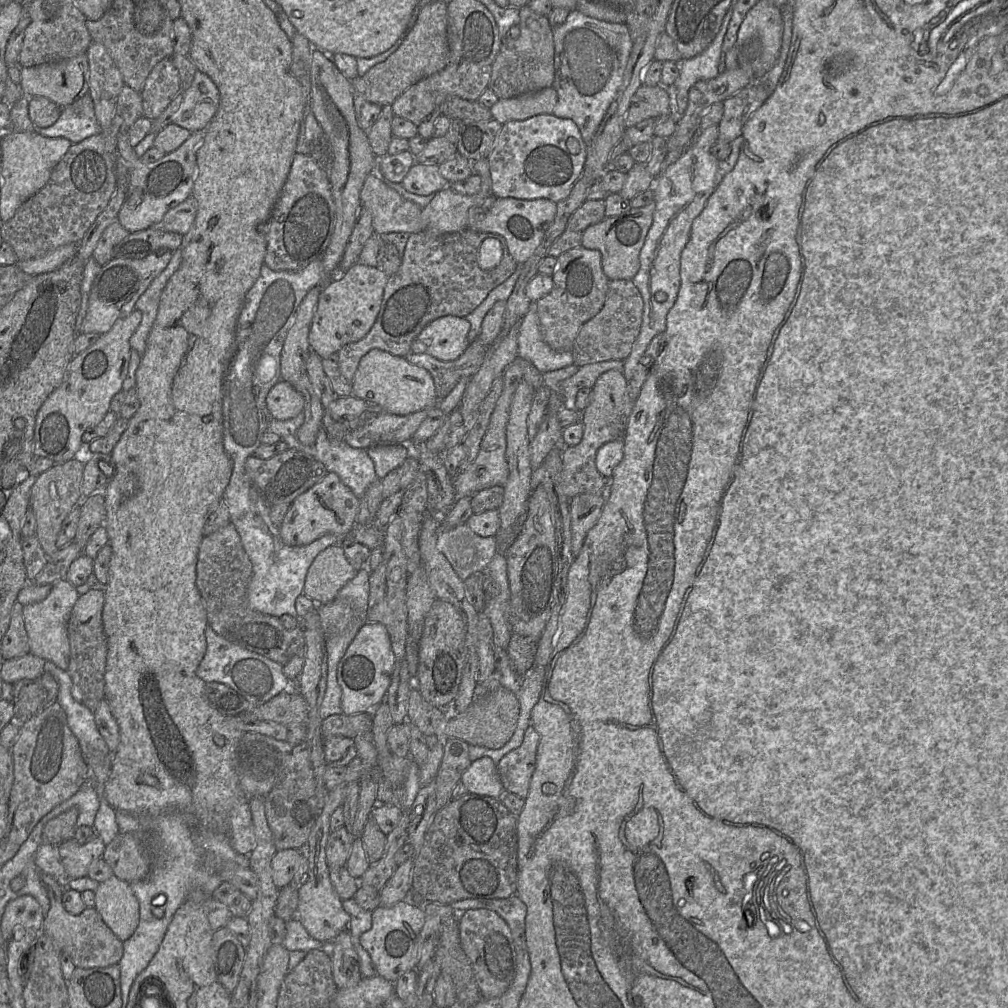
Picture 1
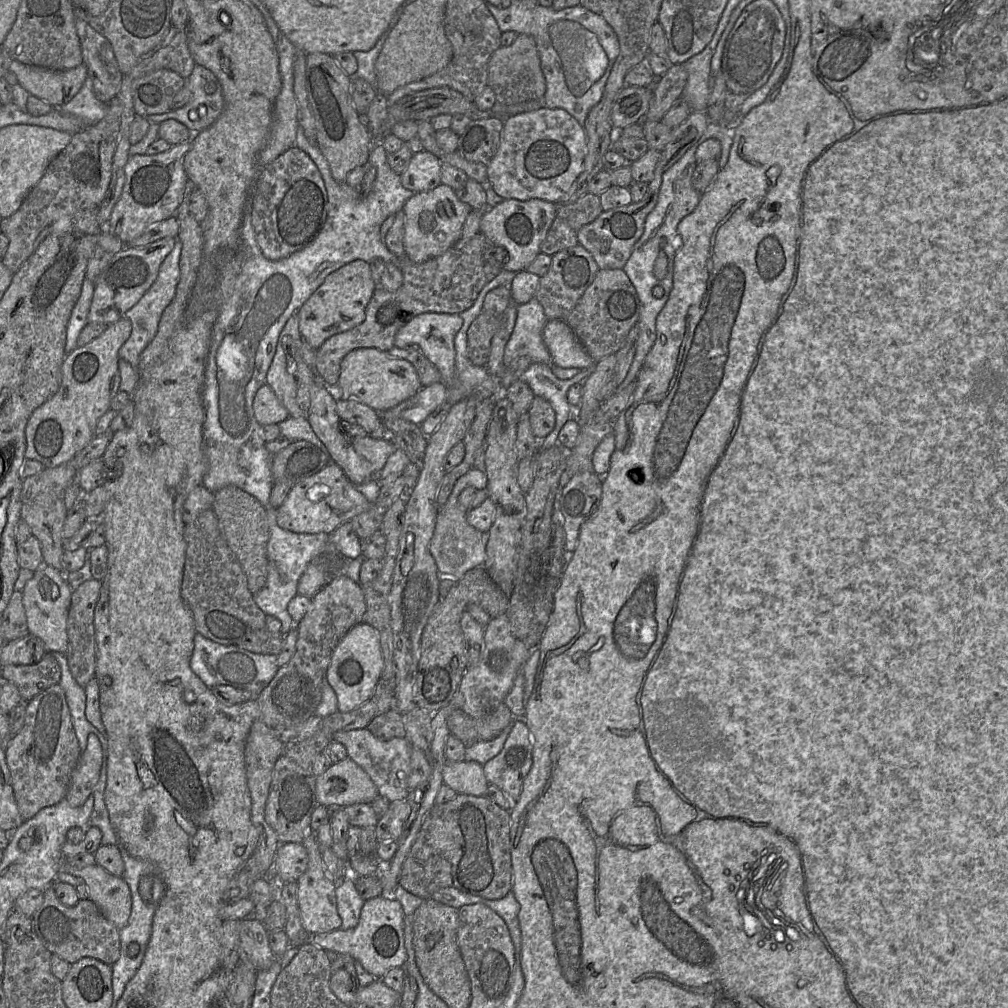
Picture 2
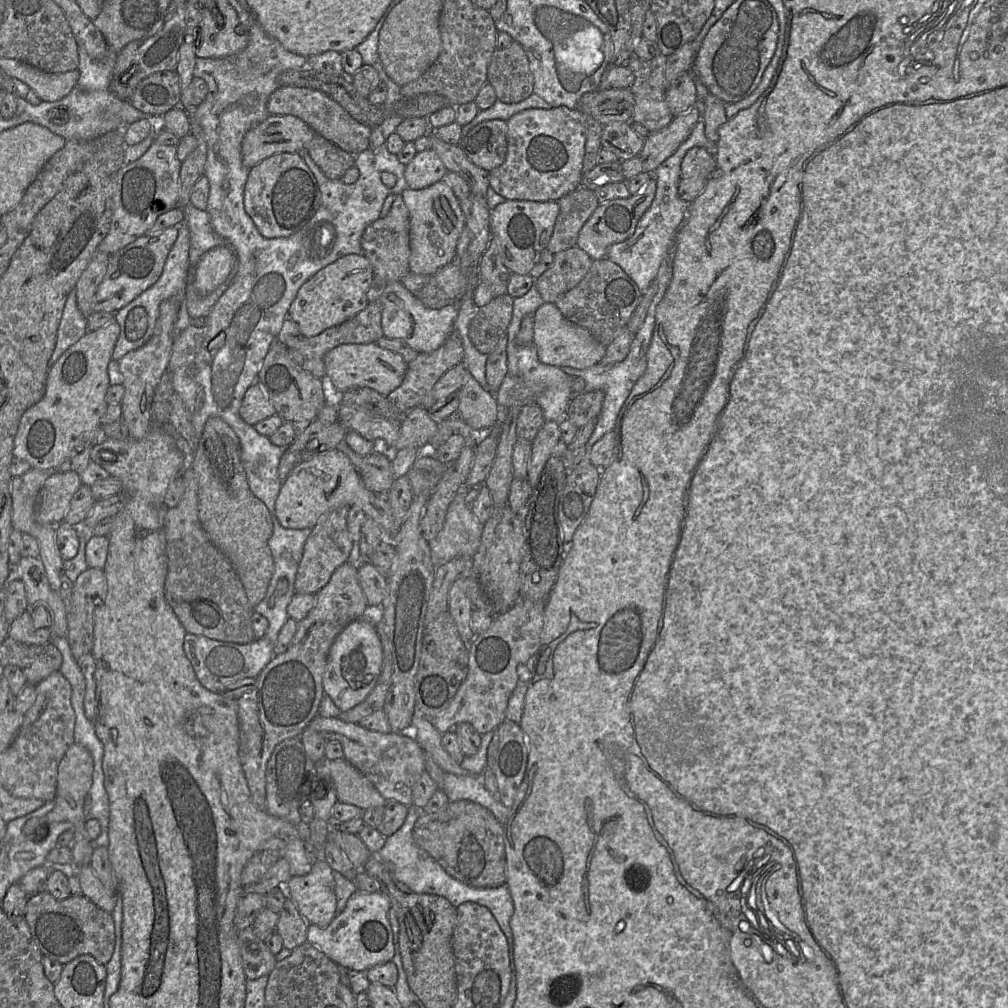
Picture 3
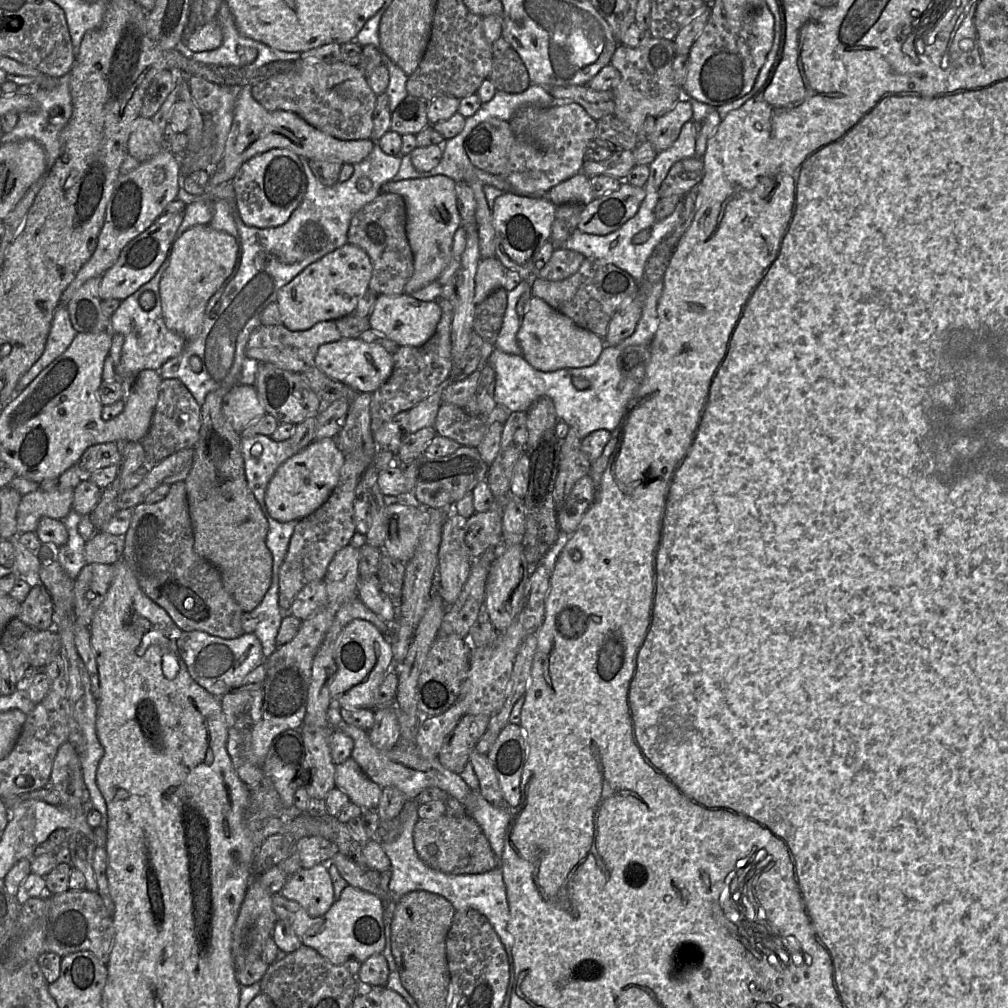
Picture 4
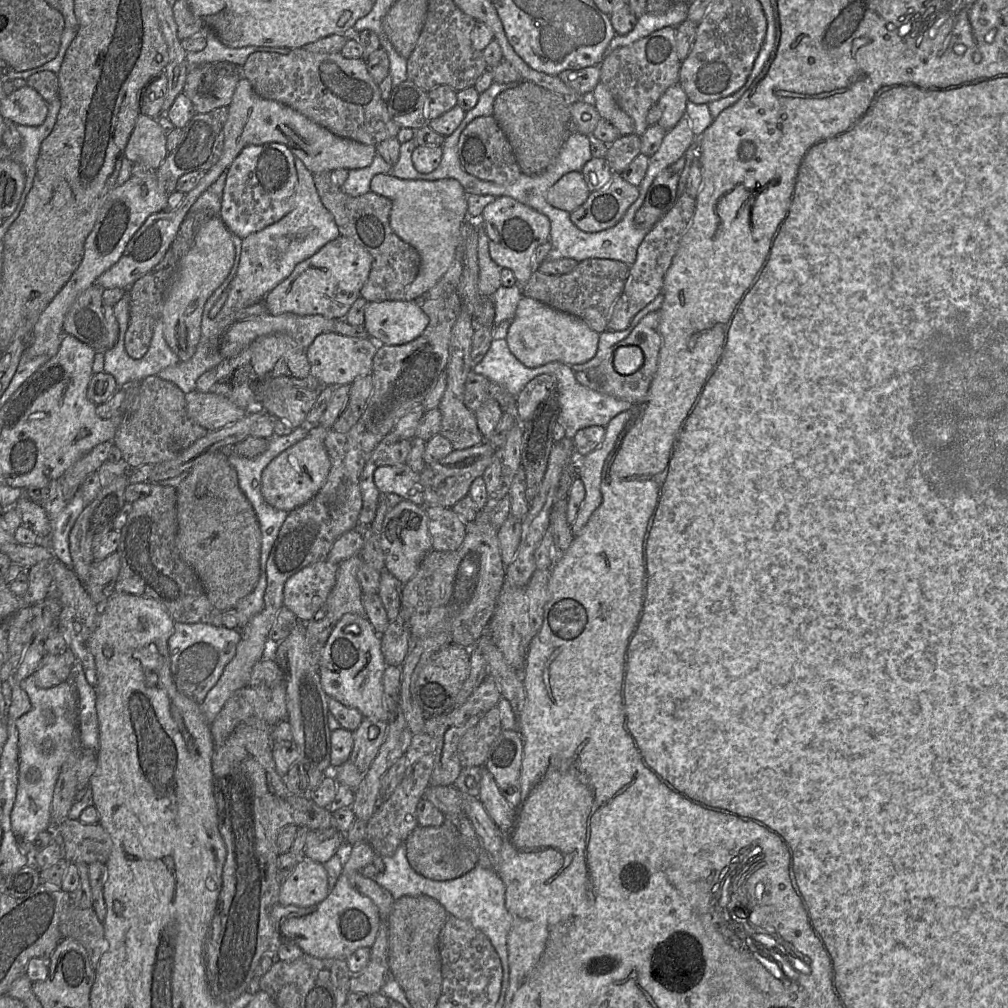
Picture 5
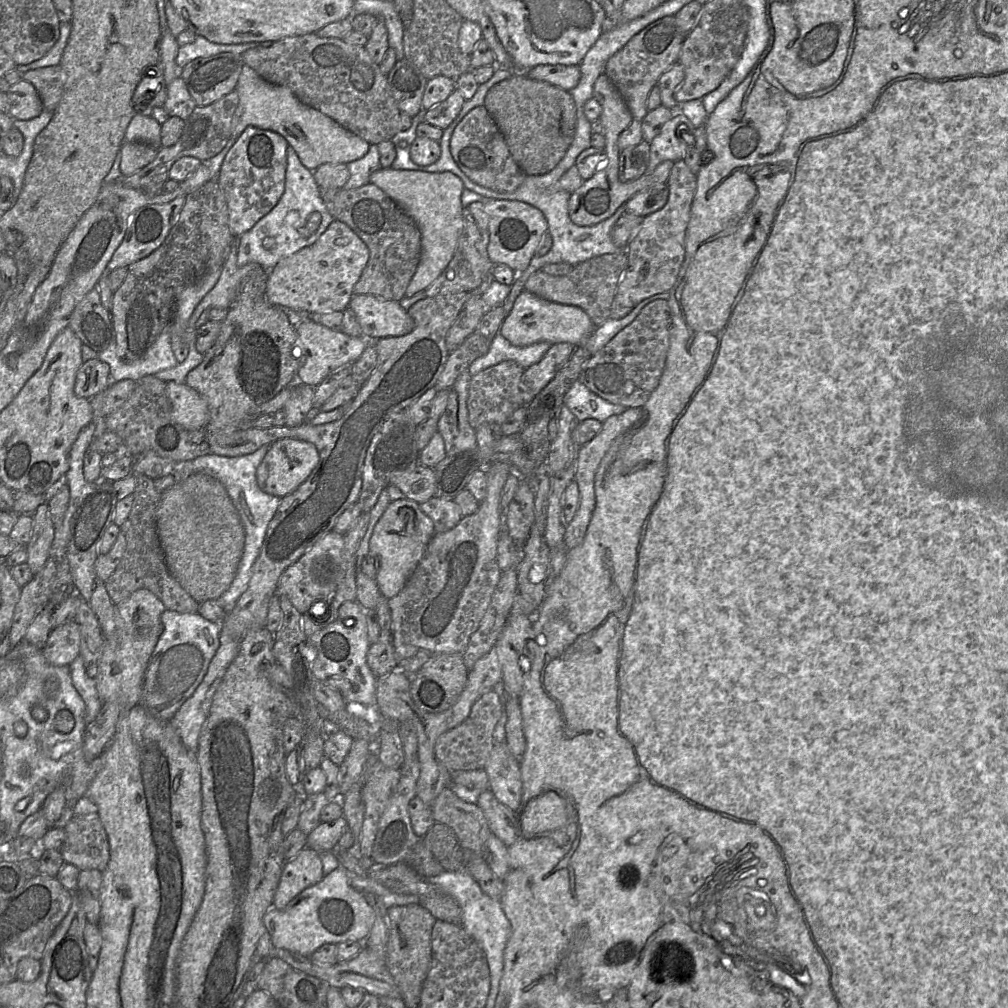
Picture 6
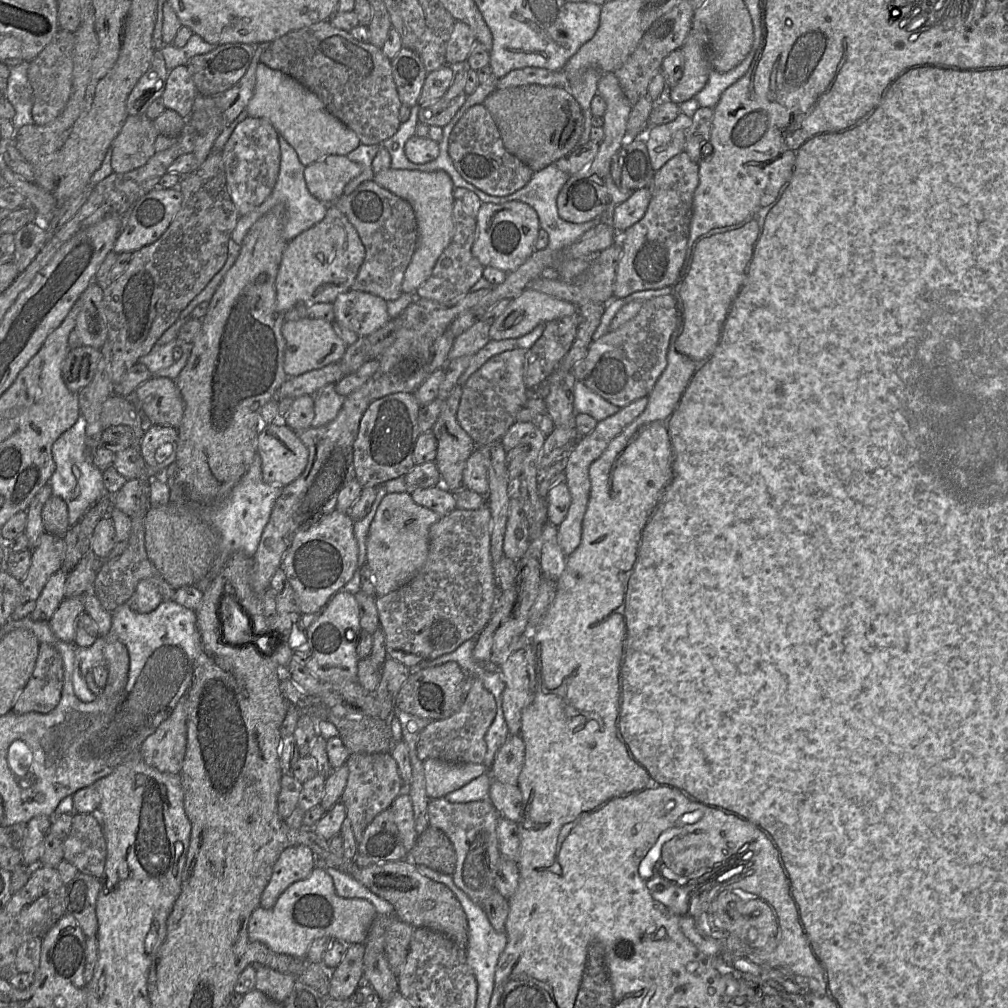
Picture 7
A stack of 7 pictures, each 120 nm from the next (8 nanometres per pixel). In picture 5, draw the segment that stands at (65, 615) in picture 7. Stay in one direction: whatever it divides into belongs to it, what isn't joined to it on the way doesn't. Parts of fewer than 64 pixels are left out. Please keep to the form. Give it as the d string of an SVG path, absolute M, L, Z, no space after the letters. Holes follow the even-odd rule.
M69 649L58 655L45 654L33 675L36 686L47 689L70 680L76 661Z

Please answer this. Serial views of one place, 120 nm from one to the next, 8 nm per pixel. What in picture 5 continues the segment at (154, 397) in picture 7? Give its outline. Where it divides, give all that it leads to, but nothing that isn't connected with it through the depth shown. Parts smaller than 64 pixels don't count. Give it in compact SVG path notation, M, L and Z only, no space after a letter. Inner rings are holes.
M197 389L186 393L185 400L188 416L208 432L233 424L248 413L224 396Z

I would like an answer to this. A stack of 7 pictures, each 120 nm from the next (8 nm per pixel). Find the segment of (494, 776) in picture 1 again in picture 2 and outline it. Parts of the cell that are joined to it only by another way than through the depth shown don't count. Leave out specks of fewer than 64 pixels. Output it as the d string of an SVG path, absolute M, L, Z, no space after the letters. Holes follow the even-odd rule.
M445 761L443 782L459 794L486 796L488 782L483 766L475 761Z

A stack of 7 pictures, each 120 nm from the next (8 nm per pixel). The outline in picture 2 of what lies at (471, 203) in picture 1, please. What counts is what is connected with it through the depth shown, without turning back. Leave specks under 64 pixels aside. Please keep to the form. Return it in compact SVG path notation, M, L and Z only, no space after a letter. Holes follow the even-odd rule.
M440 184L436 188L415 193L403 206L405 214L404 250L414 263L423 263L452 247L462 236L462 228L471 207L460 201L455 190Z

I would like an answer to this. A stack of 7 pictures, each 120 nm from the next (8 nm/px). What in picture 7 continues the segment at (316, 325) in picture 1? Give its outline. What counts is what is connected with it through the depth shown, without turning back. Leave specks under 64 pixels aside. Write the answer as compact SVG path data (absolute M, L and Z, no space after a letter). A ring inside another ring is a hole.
M329 205L325 217L316 225L289 241L283 251L275 278L277 310L285 313L299 305L333 303L336 297L350 290L365 258L365 247L348 218Z

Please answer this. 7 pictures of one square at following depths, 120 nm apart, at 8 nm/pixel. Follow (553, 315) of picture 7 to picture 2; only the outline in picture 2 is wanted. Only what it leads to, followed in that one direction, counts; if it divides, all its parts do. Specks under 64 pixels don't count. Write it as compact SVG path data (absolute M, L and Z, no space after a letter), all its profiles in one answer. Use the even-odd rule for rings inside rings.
M549 319L542 336L554 366L585 369L595 364L566 321Z

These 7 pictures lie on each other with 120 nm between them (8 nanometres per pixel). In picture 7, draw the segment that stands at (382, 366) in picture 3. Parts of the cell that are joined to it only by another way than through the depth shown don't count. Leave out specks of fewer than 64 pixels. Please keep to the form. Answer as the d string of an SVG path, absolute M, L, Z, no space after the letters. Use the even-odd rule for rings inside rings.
M304 318L285 321L281 328L286 342L284 353L284 371L287 377L296 377L303 373L321 369L331 363L339 362L344 356L347 345L334 332L332 323L317 318Z

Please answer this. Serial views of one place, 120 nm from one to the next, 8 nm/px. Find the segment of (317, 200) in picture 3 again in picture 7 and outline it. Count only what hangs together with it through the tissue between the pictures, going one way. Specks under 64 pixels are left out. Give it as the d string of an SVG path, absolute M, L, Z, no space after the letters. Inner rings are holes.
M245 116L221 151L227 190L239 216L254 211L274 189L280 168L278 137L278 132L268 120Z

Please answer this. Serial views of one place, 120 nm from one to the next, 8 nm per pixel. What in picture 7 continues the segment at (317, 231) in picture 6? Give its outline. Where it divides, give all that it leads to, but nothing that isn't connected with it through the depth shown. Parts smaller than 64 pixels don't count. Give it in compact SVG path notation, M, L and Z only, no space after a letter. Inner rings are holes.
M280 135L278 142L280 147L280 168L277 182L271 195L259 207L249 214L239 216L230 237L231 241L239 246L251 226L277 204L284 204L287 210L287 221L283 232L283 237L286 242L291 241L300 233L319 223L326 215L328 204L322 203L309 192L304 179L305 166L299 161L297 153Z

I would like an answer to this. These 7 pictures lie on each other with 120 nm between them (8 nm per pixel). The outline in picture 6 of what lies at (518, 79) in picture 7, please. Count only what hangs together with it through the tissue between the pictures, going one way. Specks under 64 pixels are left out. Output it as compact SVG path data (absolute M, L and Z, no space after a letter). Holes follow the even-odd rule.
M538 65L521 71L530 79L543 81L551 85L570 91L579 83L581 72L578 65Z

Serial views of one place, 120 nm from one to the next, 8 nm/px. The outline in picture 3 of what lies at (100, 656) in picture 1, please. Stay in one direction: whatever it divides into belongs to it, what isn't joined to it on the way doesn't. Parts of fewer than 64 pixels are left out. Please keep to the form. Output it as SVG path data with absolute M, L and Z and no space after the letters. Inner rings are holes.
M88 567L73 584L66 638L77 662L83 655L92 653L94 610L106 592L107 580L103 569Z

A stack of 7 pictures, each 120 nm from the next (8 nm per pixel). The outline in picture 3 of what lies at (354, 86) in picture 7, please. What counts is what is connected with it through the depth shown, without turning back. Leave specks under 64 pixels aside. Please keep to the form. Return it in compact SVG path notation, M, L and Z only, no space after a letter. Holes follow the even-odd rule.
M282 86L269 97L267 109L271 115L292 115L303 120L316 134L334 143L351 155L369 147L371 128L355 120L338 102L321 91Z

